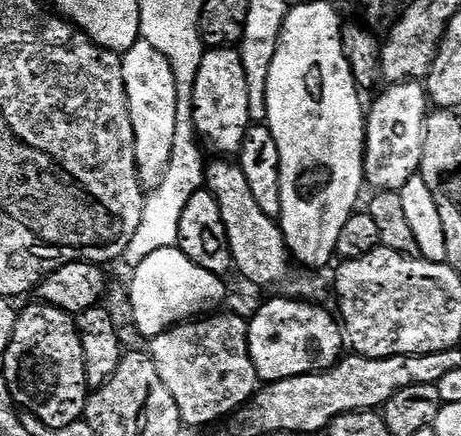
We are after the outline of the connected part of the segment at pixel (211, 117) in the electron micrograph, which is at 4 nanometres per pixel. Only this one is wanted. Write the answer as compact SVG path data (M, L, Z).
M215 46L204 51L193 90L193 123L200 141L208 149L216 148L219 151L216 153L224 157L234 157L241 142L245 142L245 134L252 123L249 82L245 82L245 66L241 62L241 54L234 47Z

